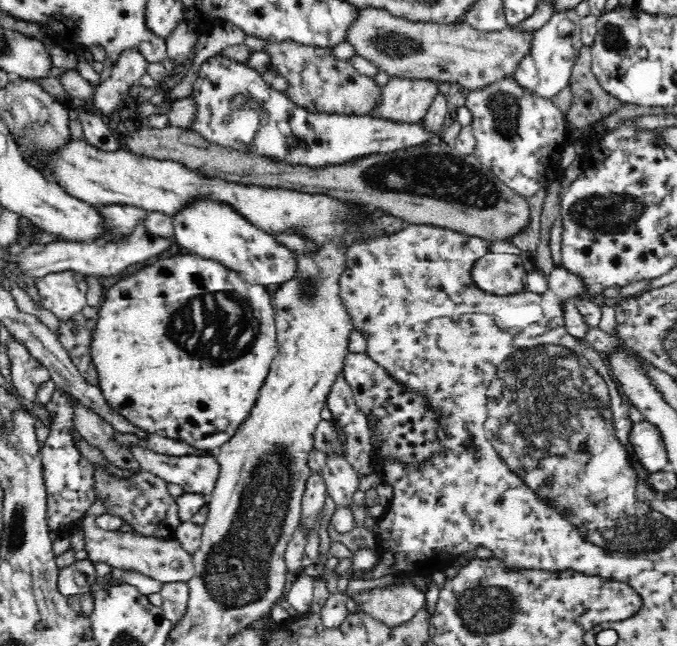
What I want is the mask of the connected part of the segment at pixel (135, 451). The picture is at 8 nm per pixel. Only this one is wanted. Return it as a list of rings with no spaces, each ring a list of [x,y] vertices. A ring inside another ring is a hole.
[[[138,443],[126,447],[140,463],[143,472],[149,472],[170,484],[180,484],[186,493],[212,492],[218,478],[219,464],[215,457],[168,456]]]

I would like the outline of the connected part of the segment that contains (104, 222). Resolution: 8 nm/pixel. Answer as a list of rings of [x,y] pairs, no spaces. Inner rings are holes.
[[[104,204],[94,206],[94,209],[100,215],[100,232],[94,236],[93,242],[100,244],[115,243],[133,235],[151,215],[150,210],[130,204]]]

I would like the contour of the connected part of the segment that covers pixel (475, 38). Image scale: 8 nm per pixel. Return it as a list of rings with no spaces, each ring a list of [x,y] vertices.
[[[365,8],[361,10],[361,17],[350,30],[350,41],[358,50],[358,54],[373,61],[390,77],[431,78],[440,83],[459,82],[471,91],[501,83],[501,80],[513,78],[517,68],[521,66],[525,56],[530,54],[533,47],[534,29],[504,28],[496,32],[480,32],[464,22],[455,24],[437,24],[434,22],[410,21],[402,16],[394,16],[385,8]]]

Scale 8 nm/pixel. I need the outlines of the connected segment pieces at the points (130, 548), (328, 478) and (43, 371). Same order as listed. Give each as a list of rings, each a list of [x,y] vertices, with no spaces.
[[[85,516],[82,519],[82,528],[84,530],[84,549],[90,560],[106,562],[116,570],[131,568],[164,583],[187,581],[194,576],[193,556],[184,551],[178,541],[162,541],[134,533],[121,532],[120,530],[107,531],[100,528],[92,516]]]
[[[328,457],[321,477],[336,509],[352,510],[354,494],[358,490],[364,490],[360,487],[361,476],[354,467],[344,457]]]
[[[13,334],[6,342],[6,356],[10,360],[12,382],[18,394],[24,396],[28,401],[36,400],[39,387],[51,379],[49,369],[34,358],[28,347]]]

